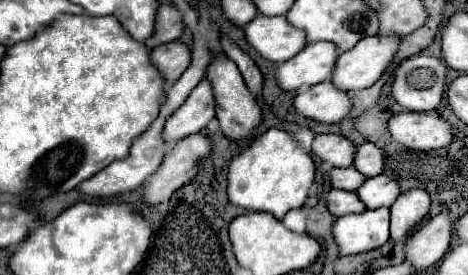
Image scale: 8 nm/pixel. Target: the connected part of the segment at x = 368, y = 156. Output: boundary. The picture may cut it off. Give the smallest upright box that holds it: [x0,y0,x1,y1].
[353,142,385,176]

